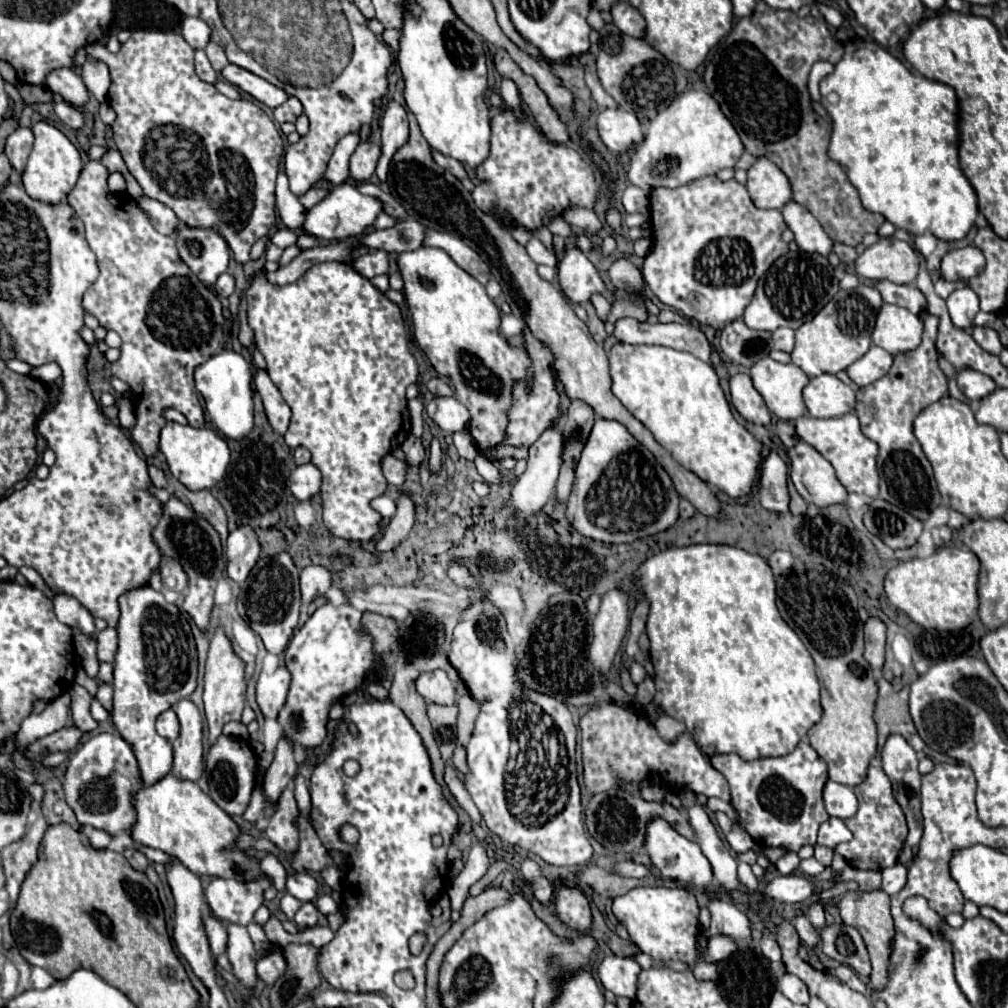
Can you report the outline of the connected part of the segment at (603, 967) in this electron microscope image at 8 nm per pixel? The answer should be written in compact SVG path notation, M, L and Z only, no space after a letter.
M606 957L598 967L598 977L600 977L602 985L608 991L612 991L616 997L636 999L640 971L642 969L634 959Z

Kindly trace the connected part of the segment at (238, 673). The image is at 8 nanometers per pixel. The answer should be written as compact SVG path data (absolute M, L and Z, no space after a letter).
M224 627L212 629L208 659L206 659L206 673L204 673L204 713L208 721L208 741L214 743L222 733L224 723L240 721L244 701L246 701L246 681L244 681L244 667L246 663L234 653L232 641L226 637Z

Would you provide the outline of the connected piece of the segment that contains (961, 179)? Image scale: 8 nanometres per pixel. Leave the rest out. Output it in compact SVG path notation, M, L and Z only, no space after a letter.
M856 39L846 45L846 53L834 73L820 83L820 93L822 105L832 117L828 155L840 163L850 183L858 189L862 205L884 215L894 227L906 229L910 235L928 231L942 241L964 239L978 217L978 201L958 165L960 109L954 89L912 73L872 39Z

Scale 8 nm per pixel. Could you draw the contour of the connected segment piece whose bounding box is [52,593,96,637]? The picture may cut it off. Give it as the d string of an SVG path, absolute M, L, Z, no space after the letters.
M56 593L52 603L54 603L54 613L62 623L70 625L78 633L90 633L94 637L94 631L96 631L94 617L78 603L78 599L66 593Z

